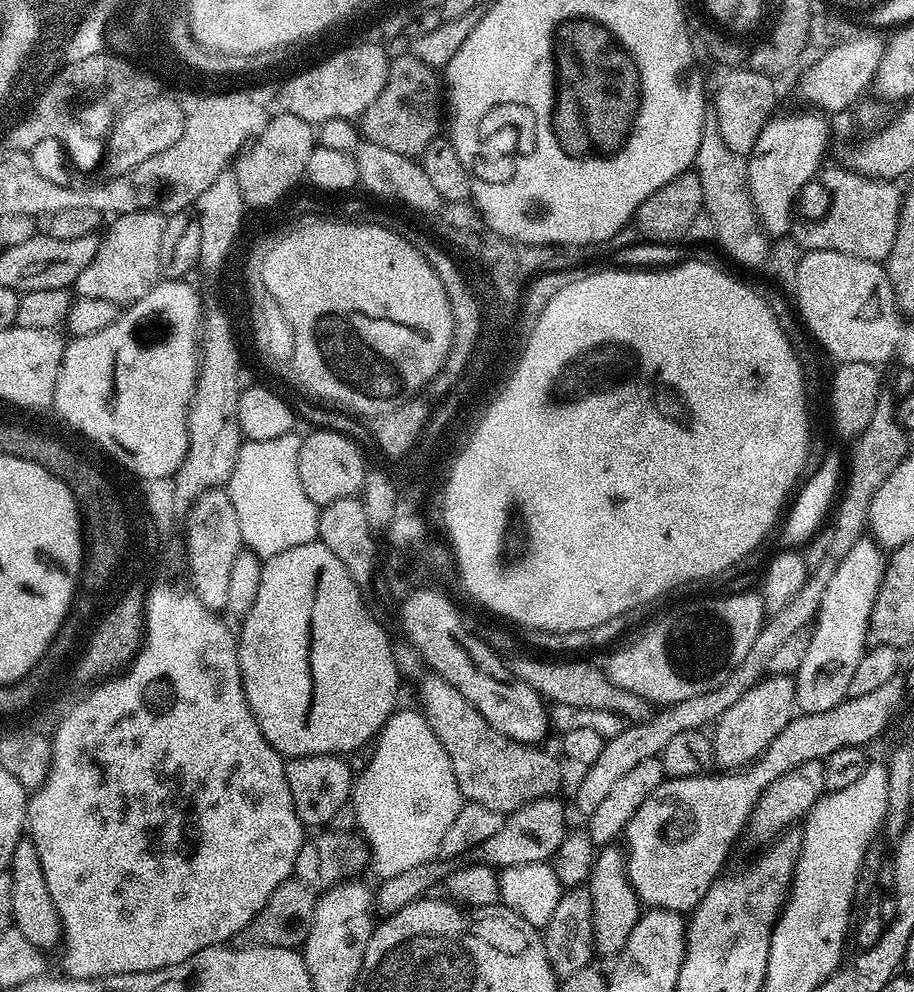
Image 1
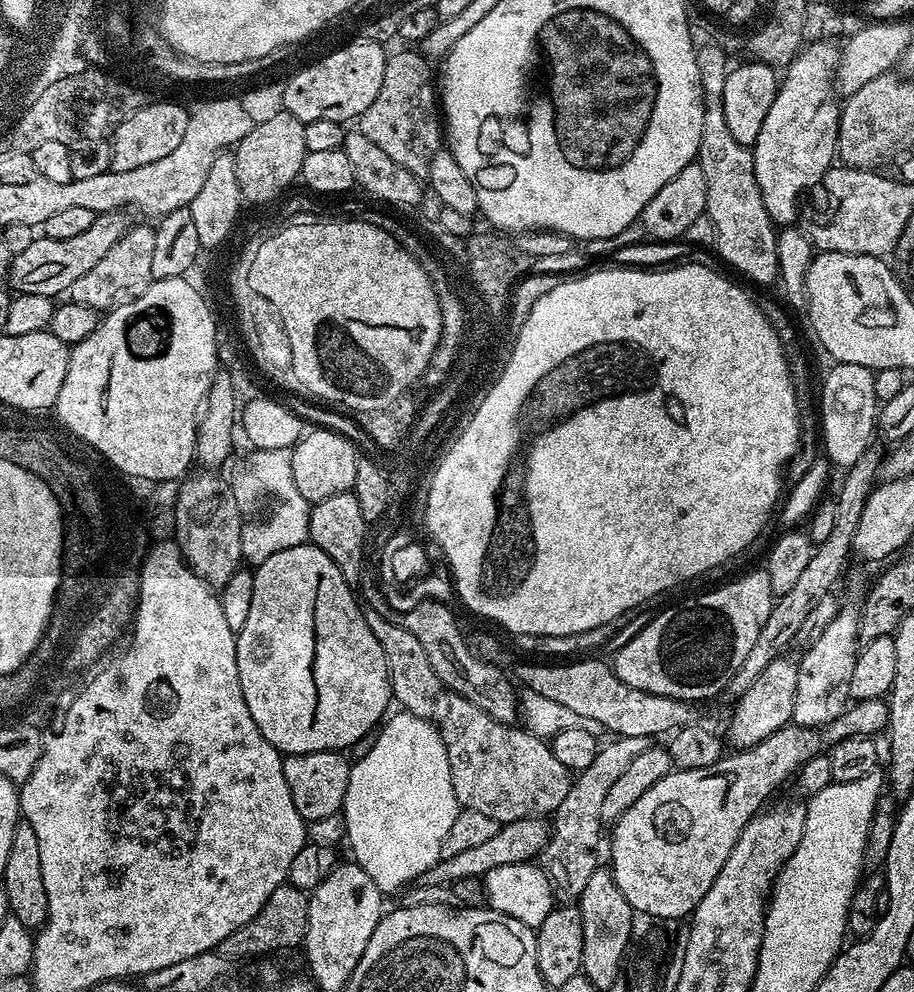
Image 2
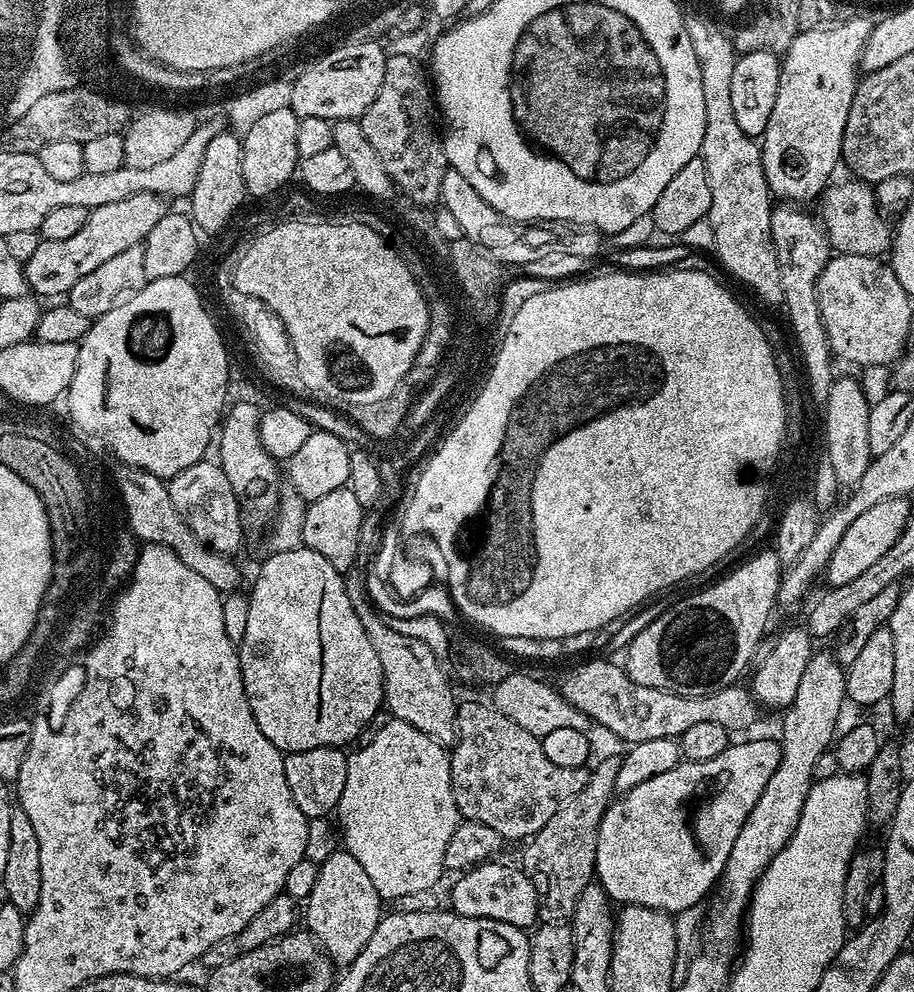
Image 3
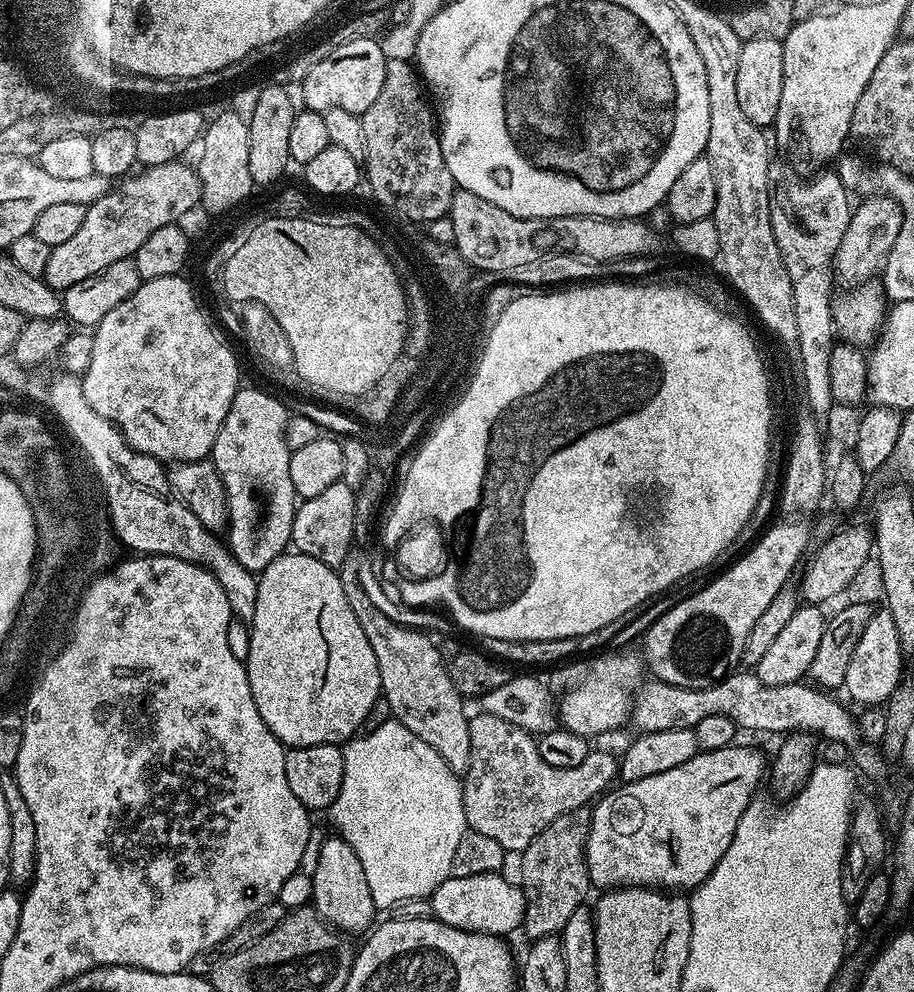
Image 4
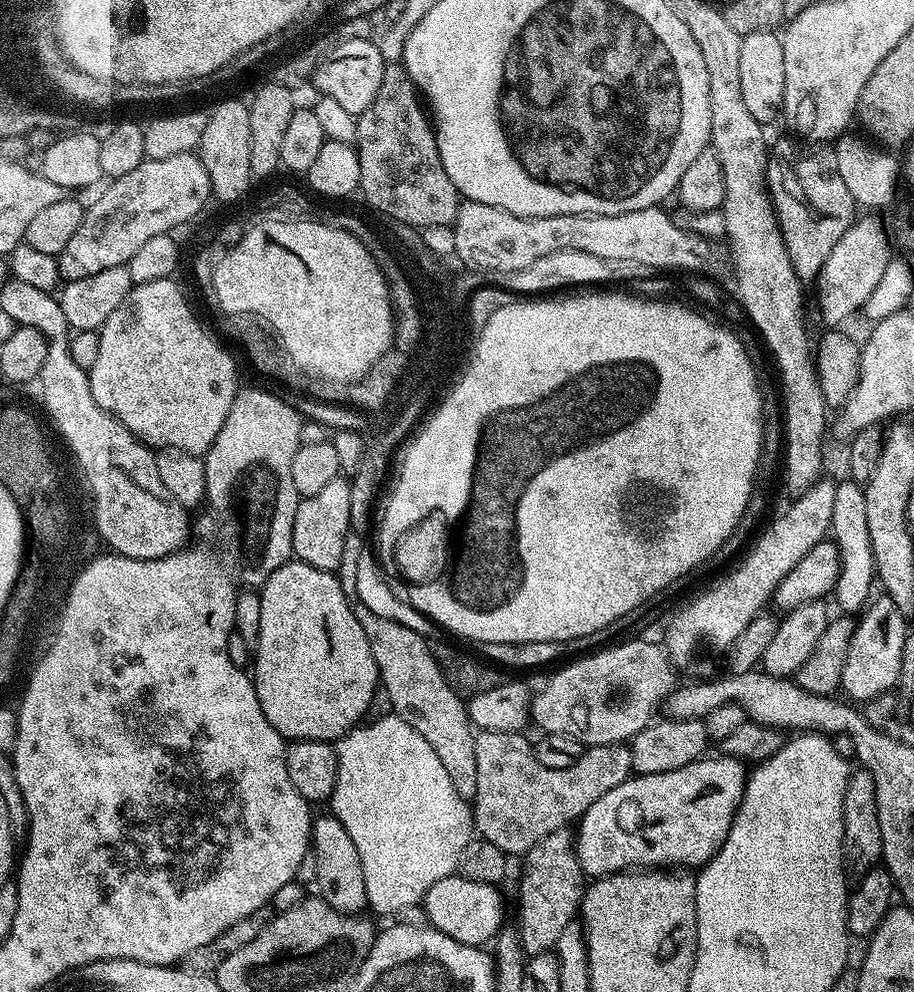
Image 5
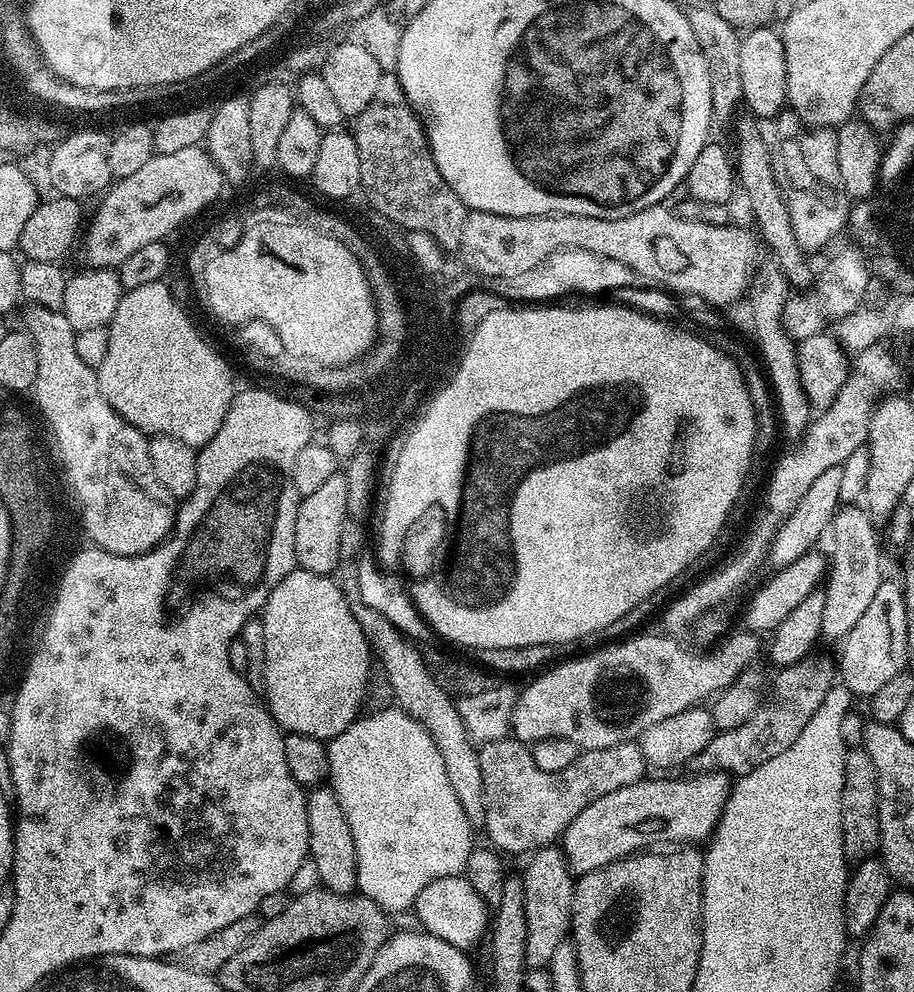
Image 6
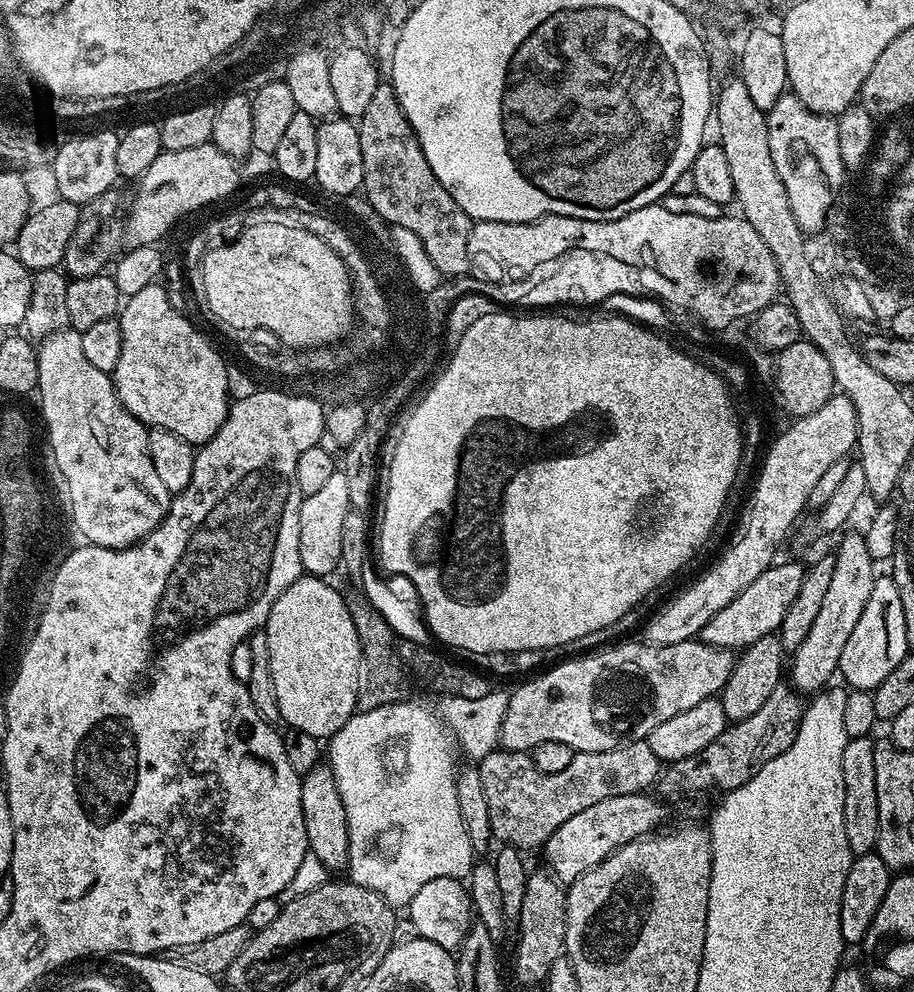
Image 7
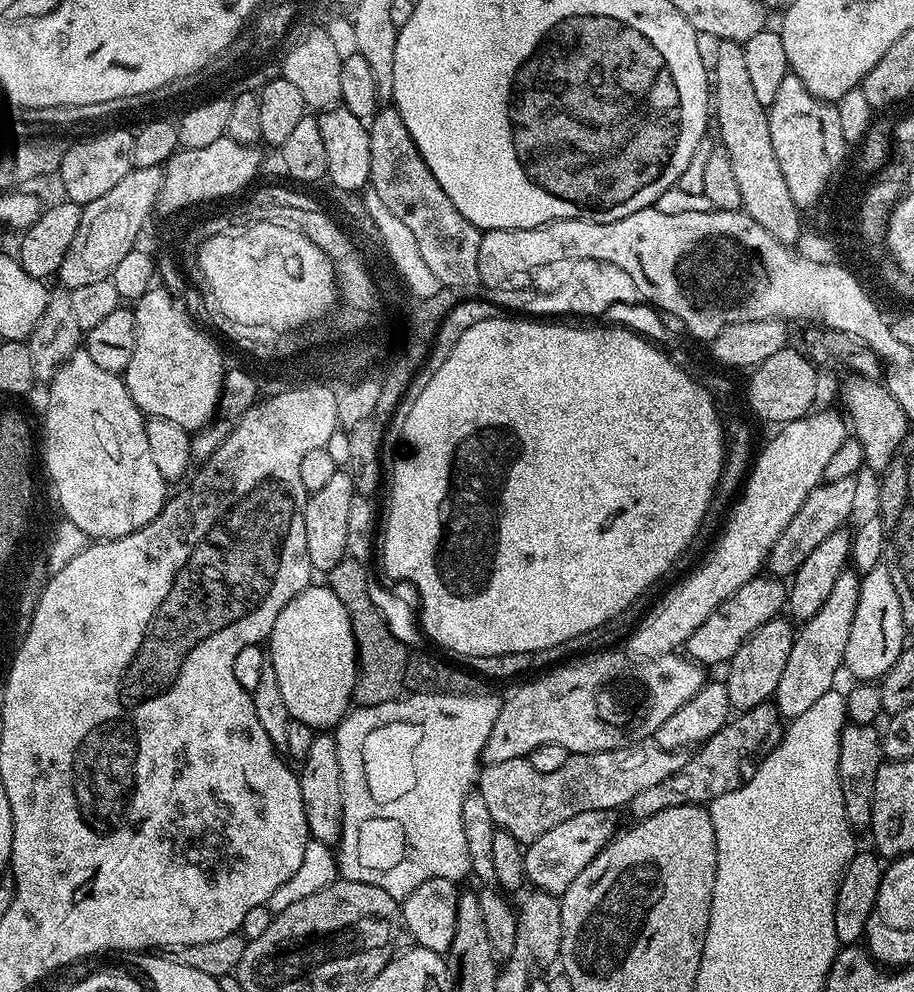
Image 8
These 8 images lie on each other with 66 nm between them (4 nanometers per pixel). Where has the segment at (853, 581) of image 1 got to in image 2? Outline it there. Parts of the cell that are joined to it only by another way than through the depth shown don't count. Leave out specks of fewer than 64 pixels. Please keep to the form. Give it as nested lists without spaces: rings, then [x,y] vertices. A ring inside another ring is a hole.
[[[848,606],[841,607],[840,613],[830,622],[830,626],[826,626],[822,638],[818,638],[818,642],[814,642],[803,653],[804,657],[799,657],[796,669],[798,670],[798,690],[794,694],[794,710],[792,711],[791,723],[799,724],[801,728],[818,728],[821,729],[825,724],[839,718],[844,713],[844,709],[850,704],[850,674],[854,674],[854,662],[856,661],[856,654],[858,651],[858,633],[860,631],[860,617],[855,607],[848,608]]]

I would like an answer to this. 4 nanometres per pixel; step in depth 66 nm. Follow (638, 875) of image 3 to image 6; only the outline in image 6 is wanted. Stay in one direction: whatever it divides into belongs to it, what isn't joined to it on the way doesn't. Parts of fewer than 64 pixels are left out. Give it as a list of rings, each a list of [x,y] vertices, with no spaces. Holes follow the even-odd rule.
[[[707,770],[708,772],[700,772],[697,776],[680,776],[677,780],[651,780],[645,778],[639,780],[636,784],[627,784],[624,788],[614,790],[614,794],[606,794],[606,798],[598,798],[598,802],[590,802],[590,806],[586,806],[586,810],[582,810],[582,814],[578,814],[578,818],[574,818],[574,822],[570,822],[570,826],[566,829],[562,837],[562,851],[564,857],[568,859],[568,866],[573,873],[583,874],[585,872],[593,872],[599,868],[605,868],[607,864],[613,864],[616,860],[624,860],[628,856],[644,854],[649,851],[651,844],[674,844],[670,846],[694,846],[690,844],[703,845],[715,833],[717,825],[720,822],[720,816],[724,813],[724,807],[728,802],[728,796],[732,793],[732,784],[730,783],[729,773],[721,770]]]

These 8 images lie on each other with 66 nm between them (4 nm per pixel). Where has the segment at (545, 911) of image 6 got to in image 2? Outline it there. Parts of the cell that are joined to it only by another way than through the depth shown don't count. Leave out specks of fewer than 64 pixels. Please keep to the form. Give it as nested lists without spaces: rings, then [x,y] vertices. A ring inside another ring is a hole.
[[[618,736],[609,741],[605,748],[603,745],[597,751],[594,762],[590,762],[586,770],[575,773],[566,798],[562,798],[562,806],[556,808],[556,821],[551,821],[548,841],[538,857],[540,867],[552,883],[555,899],[560,902],[579,901],[590,874],[594,874],[598,866],[596,851],[600,848],[602,801],[610,786],[614,786],[614,781],[626,771],[626,766],[630,766],[630,762],[650,746],[649,737],[646,736]]]

